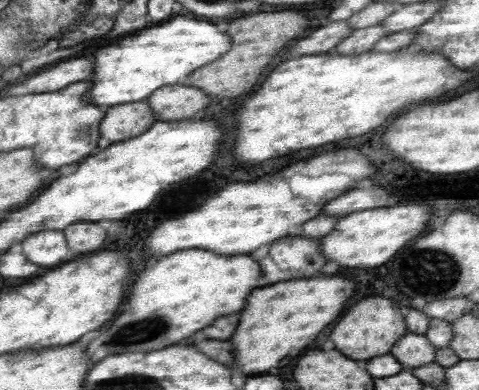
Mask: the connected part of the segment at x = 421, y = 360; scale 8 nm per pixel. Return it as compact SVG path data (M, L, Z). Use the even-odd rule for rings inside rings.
M410 332L396 344L396 352L390 352L402 364L401 371L412 371L418 366L434 362L436 347L428 342L428 338L421 334Z

